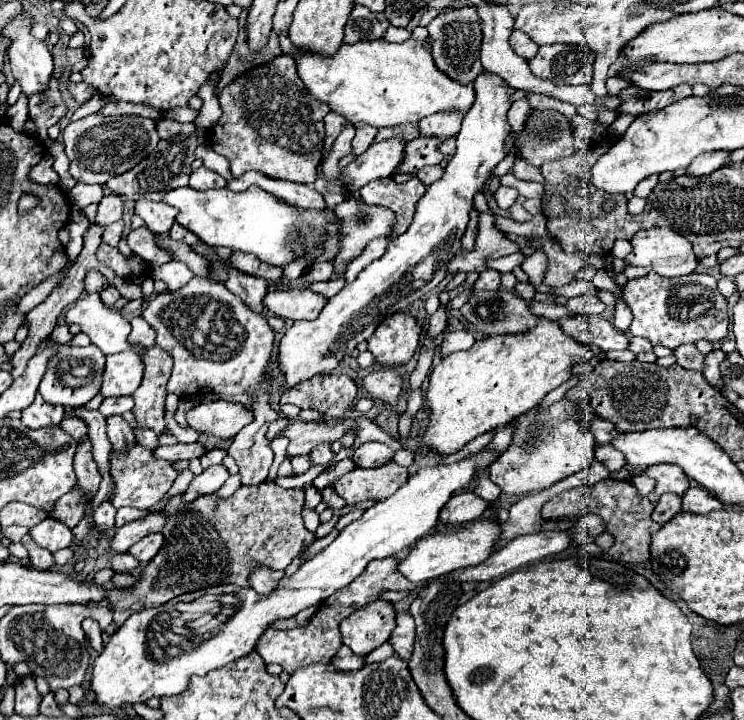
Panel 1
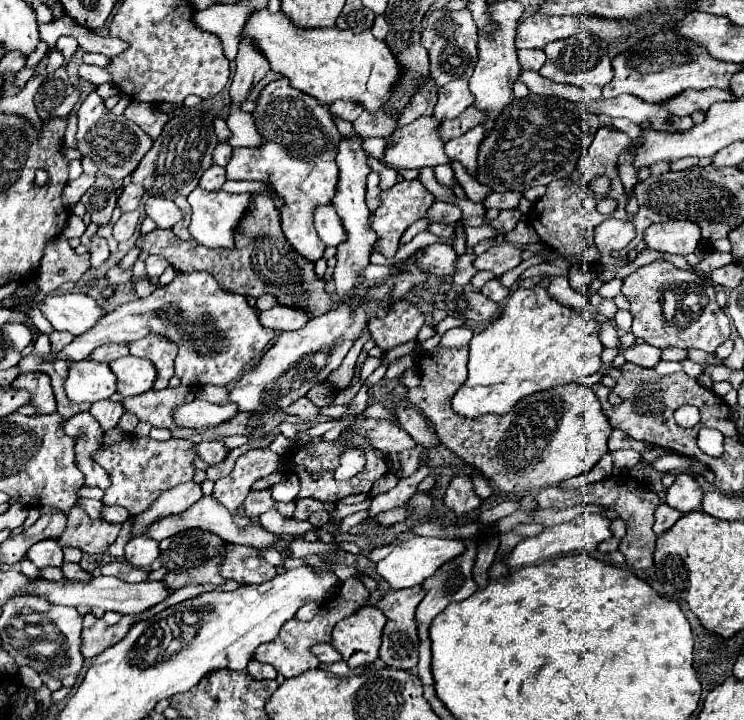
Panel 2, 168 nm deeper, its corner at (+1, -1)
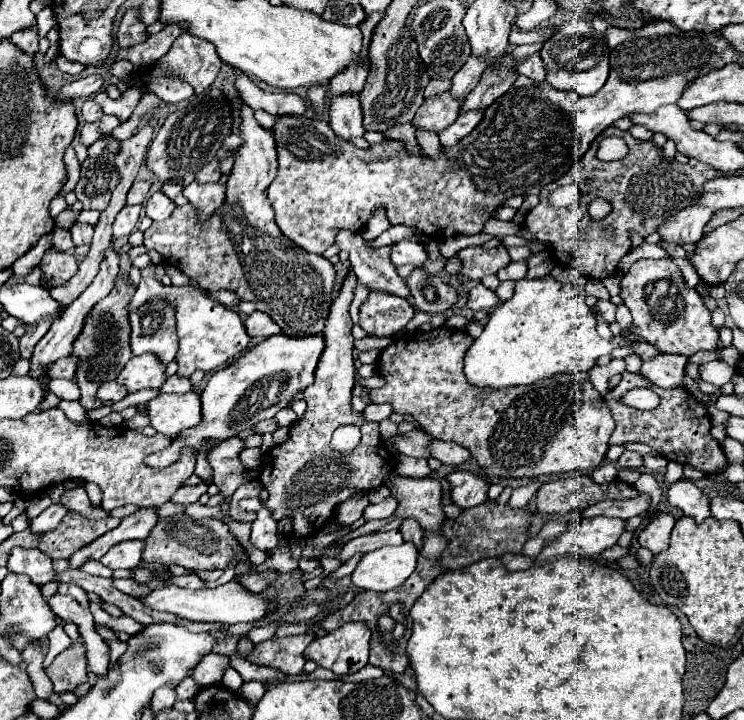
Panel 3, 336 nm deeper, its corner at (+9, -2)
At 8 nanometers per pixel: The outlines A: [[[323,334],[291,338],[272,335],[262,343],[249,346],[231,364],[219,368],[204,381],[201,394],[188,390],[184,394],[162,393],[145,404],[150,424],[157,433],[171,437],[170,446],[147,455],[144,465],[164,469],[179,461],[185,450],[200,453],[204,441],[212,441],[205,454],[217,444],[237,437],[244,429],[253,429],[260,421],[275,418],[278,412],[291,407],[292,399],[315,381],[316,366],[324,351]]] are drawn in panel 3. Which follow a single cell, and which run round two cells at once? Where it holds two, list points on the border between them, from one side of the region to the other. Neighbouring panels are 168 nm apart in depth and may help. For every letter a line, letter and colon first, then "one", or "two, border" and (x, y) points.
A: two, border (200, 394), (201, 418), (195, 425), (181, 430), (172, 438)

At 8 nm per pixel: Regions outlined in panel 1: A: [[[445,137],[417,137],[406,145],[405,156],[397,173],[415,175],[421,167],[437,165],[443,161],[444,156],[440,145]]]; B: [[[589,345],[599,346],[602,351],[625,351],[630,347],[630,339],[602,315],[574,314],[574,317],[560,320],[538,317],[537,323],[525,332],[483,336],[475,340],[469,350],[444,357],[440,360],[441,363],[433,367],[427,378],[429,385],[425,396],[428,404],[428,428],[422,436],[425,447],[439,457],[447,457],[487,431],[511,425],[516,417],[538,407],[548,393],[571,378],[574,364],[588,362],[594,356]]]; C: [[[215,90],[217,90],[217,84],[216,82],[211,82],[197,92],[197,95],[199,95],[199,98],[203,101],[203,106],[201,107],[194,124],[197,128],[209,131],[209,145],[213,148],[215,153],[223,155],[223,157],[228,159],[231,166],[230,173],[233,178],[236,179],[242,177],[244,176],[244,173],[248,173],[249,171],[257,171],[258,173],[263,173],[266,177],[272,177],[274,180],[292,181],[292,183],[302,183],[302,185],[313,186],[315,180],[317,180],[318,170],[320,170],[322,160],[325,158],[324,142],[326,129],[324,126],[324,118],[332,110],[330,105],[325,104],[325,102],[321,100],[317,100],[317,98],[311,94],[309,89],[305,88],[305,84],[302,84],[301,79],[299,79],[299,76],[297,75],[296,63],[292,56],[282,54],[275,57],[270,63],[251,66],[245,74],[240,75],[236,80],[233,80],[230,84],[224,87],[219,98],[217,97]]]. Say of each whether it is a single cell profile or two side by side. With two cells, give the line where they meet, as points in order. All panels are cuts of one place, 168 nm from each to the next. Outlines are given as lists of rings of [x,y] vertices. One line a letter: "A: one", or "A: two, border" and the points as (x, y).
A: one
B: two, border (558, 320), (560, 328), (564, 332), (588, 346)
C: two, border (218, 98), (221, 113), (218, 121), (208, 130)

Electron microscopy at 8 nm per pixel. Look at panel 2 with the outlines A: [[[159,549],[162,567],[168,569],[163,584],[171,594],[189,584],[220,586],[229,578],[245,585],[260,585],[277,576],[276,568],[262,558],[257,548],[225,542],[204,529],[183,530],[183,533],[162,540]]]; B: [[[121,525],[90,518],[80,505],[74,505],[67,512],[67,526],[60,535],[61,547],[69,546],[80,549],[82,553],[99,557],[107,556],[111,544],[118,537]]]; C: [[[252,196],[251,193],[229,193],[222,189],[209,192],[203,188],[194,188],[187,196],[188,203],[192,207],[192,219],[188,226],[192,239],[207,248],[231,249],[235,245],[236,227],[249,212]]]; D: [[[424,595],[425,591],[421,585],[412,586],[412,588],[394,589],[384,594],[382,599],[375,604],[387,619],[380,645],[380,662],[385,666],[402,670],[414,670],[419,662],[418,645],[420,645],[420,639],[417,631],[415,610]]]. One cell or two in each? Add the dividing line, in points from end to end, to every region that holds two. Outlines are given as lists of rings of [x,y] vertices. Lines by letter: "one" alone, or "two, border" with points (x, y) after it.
A: two, border (229, 543), (225, 547), (224, 558), (219, 570), (219, 573), (226, 579)
B: one
C: one
D: one

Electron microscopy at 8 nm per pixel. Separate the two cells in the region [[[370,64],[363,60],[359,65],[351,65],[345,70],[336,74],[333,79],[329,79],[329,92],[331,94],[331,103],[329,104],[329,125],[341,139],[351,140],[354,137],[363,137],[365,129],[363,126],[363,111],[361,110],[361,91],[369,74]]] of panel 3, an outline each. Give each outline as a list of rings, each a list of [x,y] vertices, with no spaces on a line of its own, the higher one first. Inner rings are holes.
[[[363,60],[359,65],[351,65],[345,70],[329,79],[329,92],[331,98],[342,94],[361,94],[369,74],[370,64]]]
[[[342,94],[331,98],[329,104],[329,125],[341,139],[351,140],[363,137],[363,111],[361,94]]]

